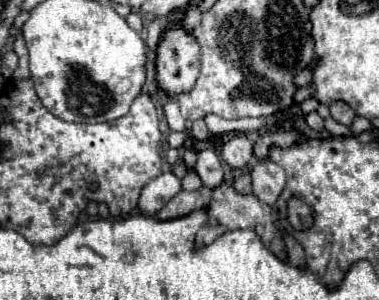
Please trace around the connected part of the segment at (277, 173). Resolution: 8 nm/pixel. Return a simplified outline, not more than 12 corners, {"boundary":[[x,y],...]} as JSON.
{"boundary":[[271,160],[251,170],[253,194],[277,208],[285,170]]}

